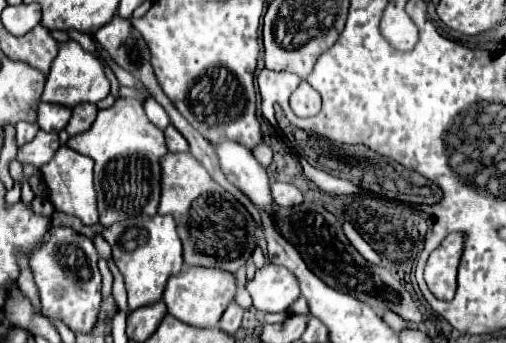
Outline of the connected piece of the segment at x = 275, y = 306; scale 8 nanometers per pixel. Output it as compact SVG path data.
M264 264L256 270L254 280L246 282L246 290L252 296L252 304L262 312L288 312L288 308L300 298L296 276L274 264Z

